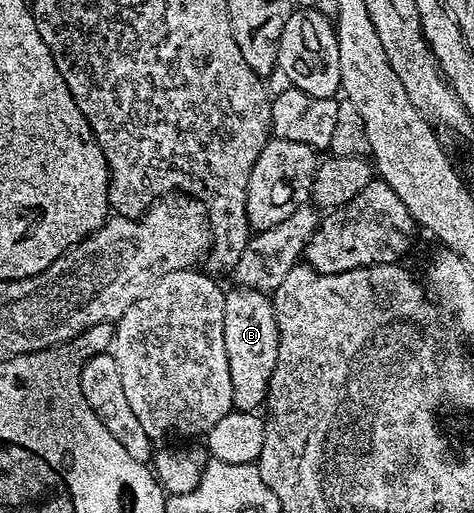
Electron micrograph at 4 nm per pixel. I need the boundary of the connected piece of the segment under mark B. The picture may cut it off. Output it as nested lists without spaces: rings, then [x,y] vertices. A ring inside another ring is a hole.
[[[239,285],[233,288],[233,291],[229,290],[224,296],[224,336],[226,361],[230,365],[232,406],[238,411],[256,411],[265,406],[268,398],[268,382],[278,361],[278,316],[273,300],[265,292]]]

